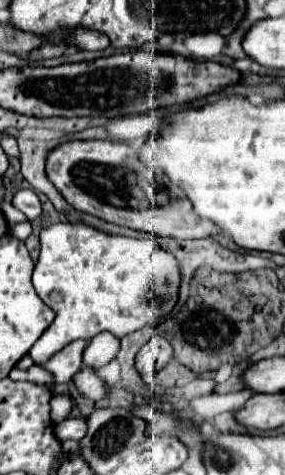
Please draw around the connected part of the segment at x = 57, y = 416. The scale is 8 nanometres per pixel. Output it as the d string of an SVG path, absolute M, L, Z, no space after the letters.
M53 393L53 397L51 397L51 419L55 423L67 419L71 409L73 409L73 399L67 393Z

